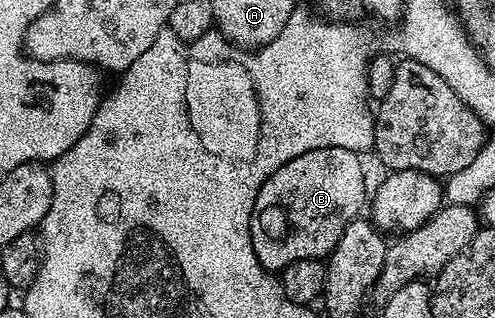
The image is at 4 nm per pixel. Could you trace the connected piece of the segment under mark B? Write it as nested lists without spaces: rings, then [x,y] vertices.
[[[323,147],[315,151],[307,151],[303,155],[299,155],[299,159],[291,159],[287,163],[283,163],[283,167],[279,167],[279,171],[275,171],[275,175],[271,175],[267,179],[267,183],[259,186],[257,197],[251,203],[249,210],[249,243],[255,247],[255,255],[259,259],[259,263],[264,269],[270,271],[280,271],[286,269],[291,263],[295,263],[299,259],[318,259],[328,258],[333,248],[339,243],[339,235],[343,235],[343,231],[353,221],[358,220],[361,204],[366,204],[367,189],[365,193],[365,173],[361,170],[362,158],[355,151],[351,151],[347,147]]]

